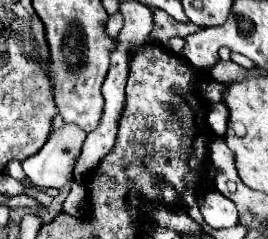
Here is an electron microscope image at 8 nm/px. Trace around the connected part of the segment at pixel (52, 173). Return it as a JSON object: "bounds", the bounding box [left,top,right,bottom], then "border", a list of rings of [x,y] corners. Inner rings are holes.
{"bounds":[22,124,86,188],"border":[[[64,124],[60,132],[48,138],[40,152],[22,162],[26,176],[36,184],[36,188],[62,188],[68,180],[72,180],[76,152],[80,152],[84,138],[86,132],[72,128],[72,124]]]}

